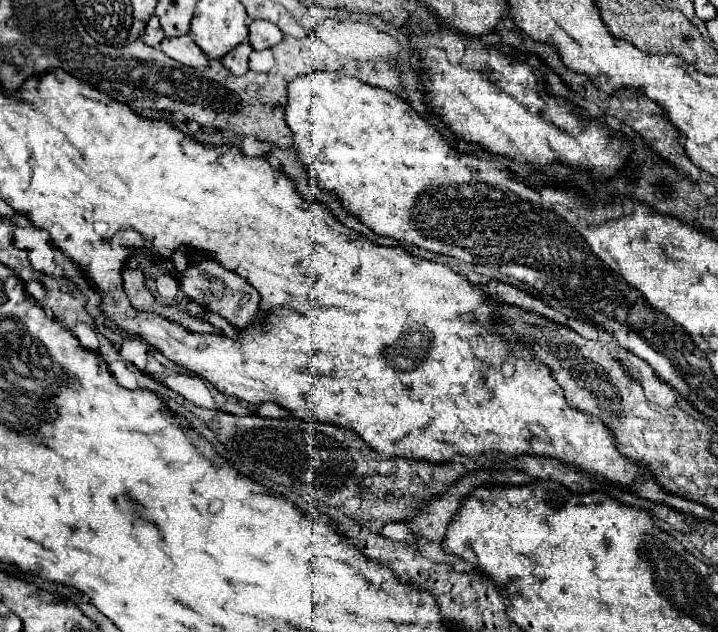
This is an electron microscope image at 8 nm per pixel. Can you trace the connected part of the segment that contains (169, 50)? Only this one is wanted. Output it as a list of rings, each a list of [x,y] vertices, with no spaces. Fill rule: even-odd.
[[[181,35],[181,37],[165,37],[161,43],[159,43],[161,51],[187,65],[187,67],[195,67],[195,69],[205,69],[209,65],[209,59],[205,57],[205,53],[197,47],[197,43],[193,43],[193,37],[191,35]]]

